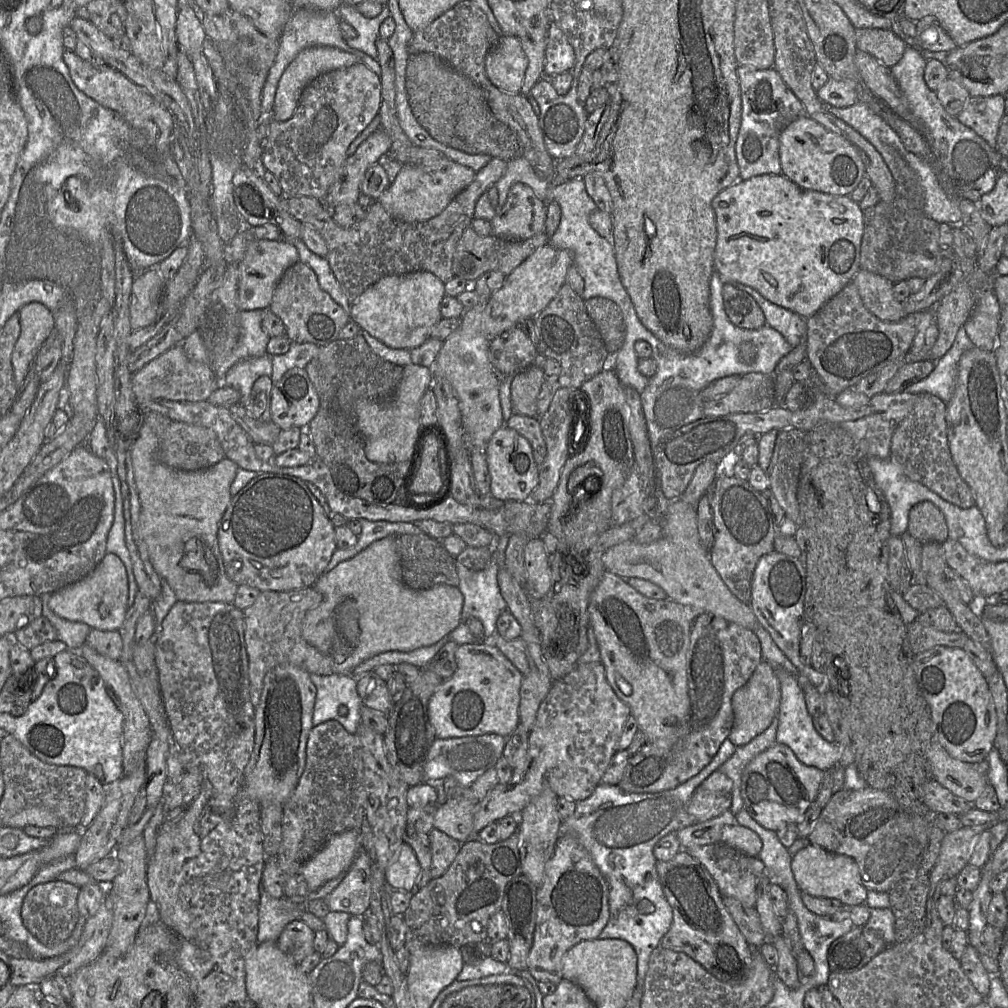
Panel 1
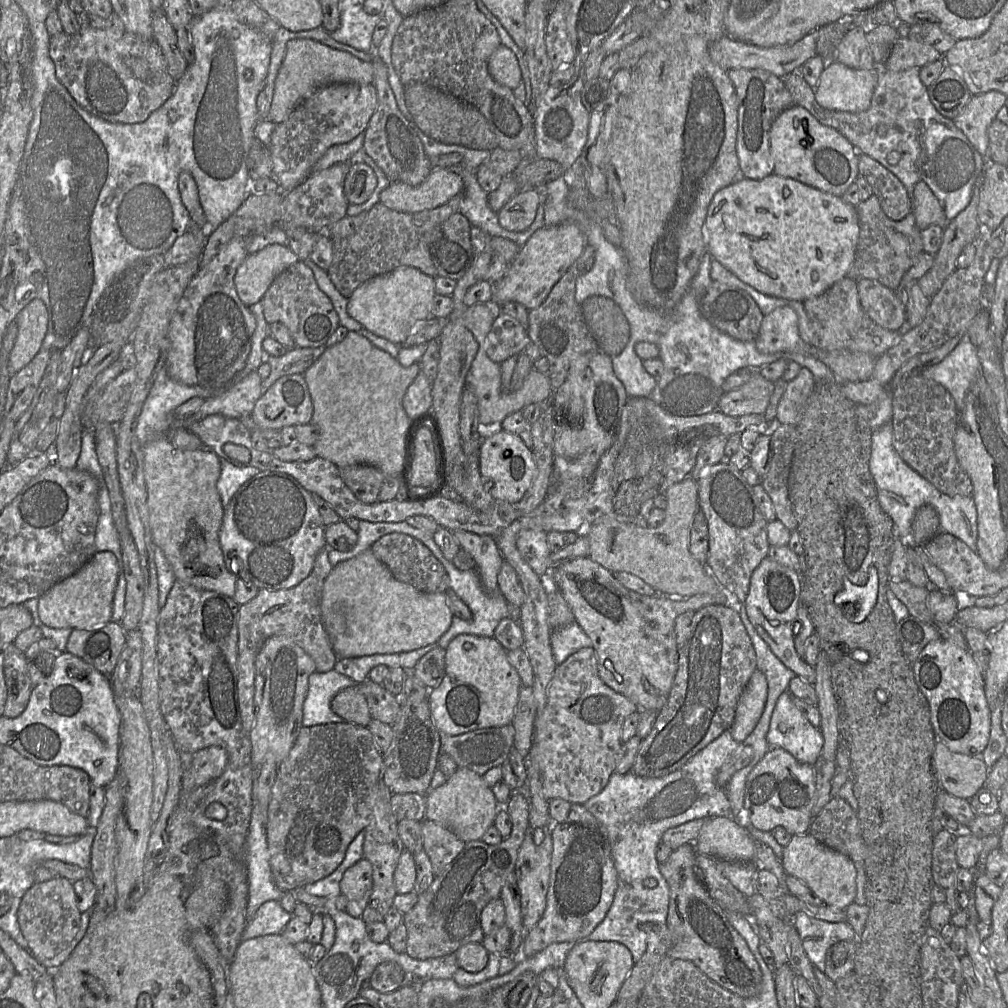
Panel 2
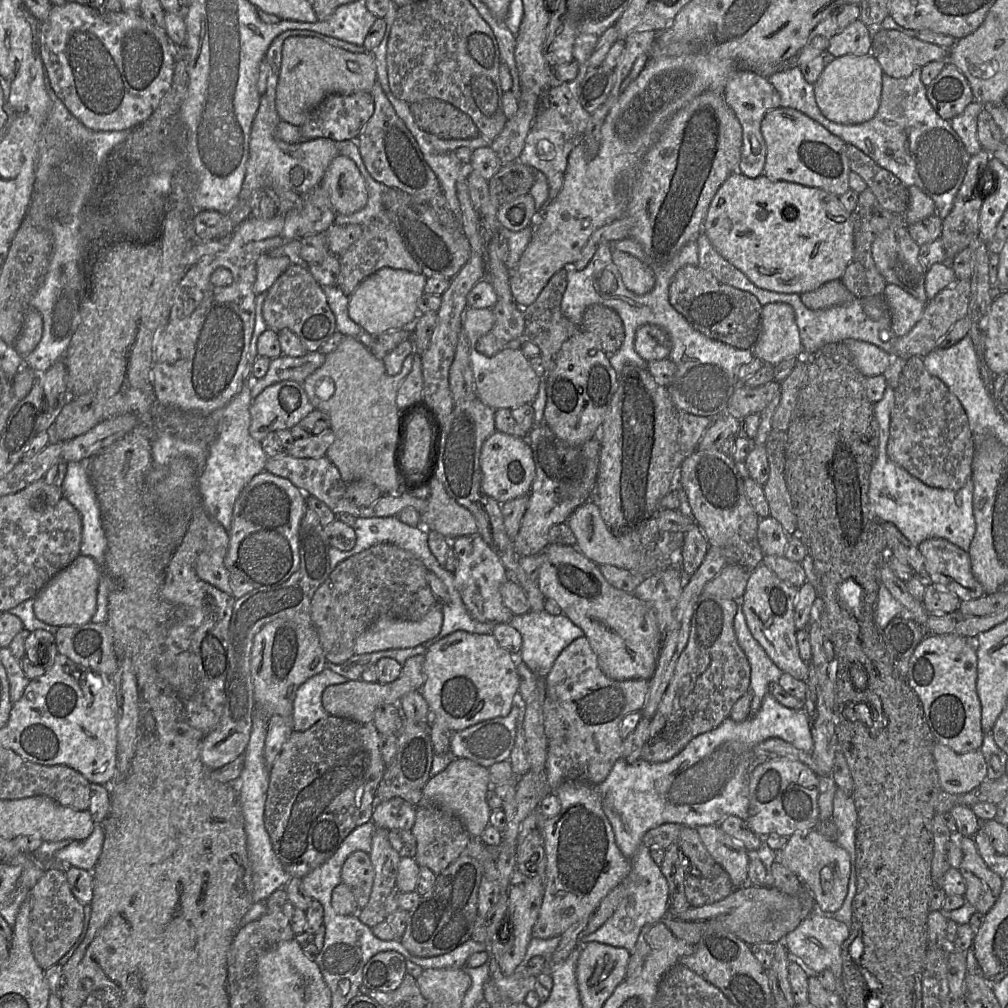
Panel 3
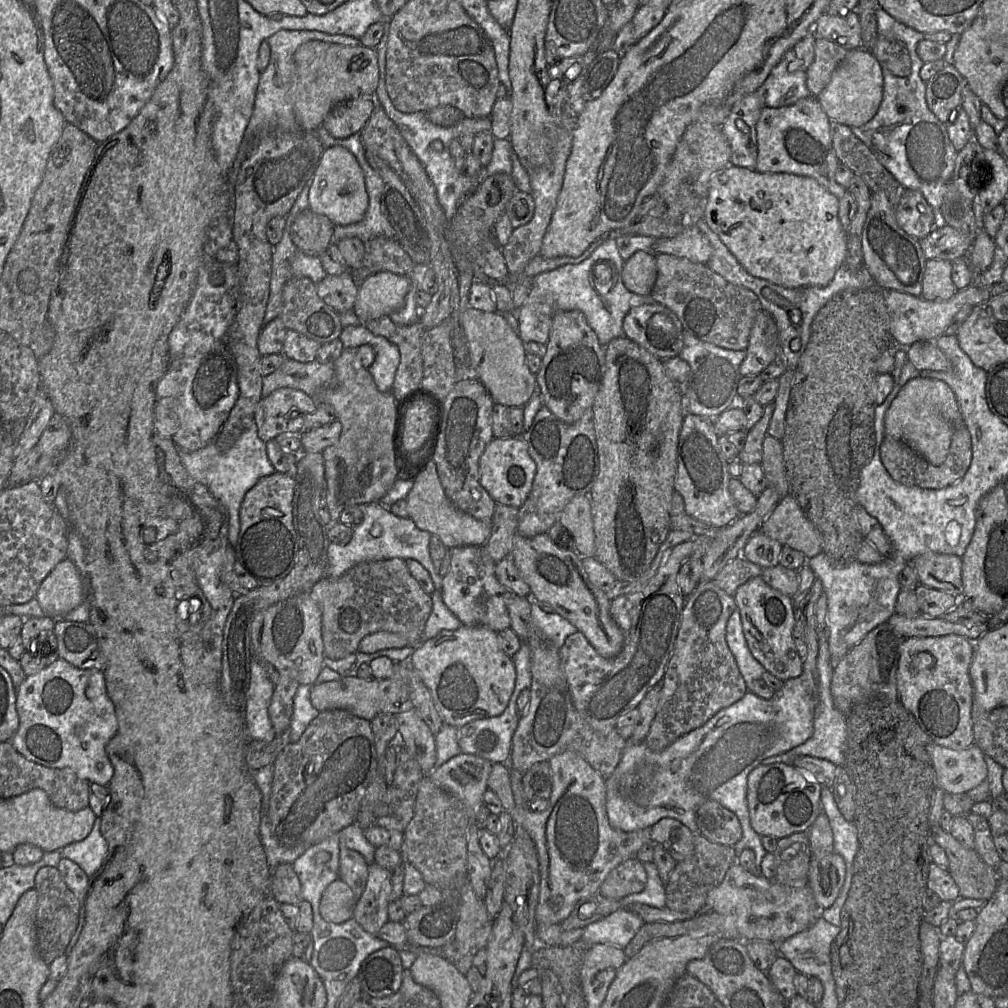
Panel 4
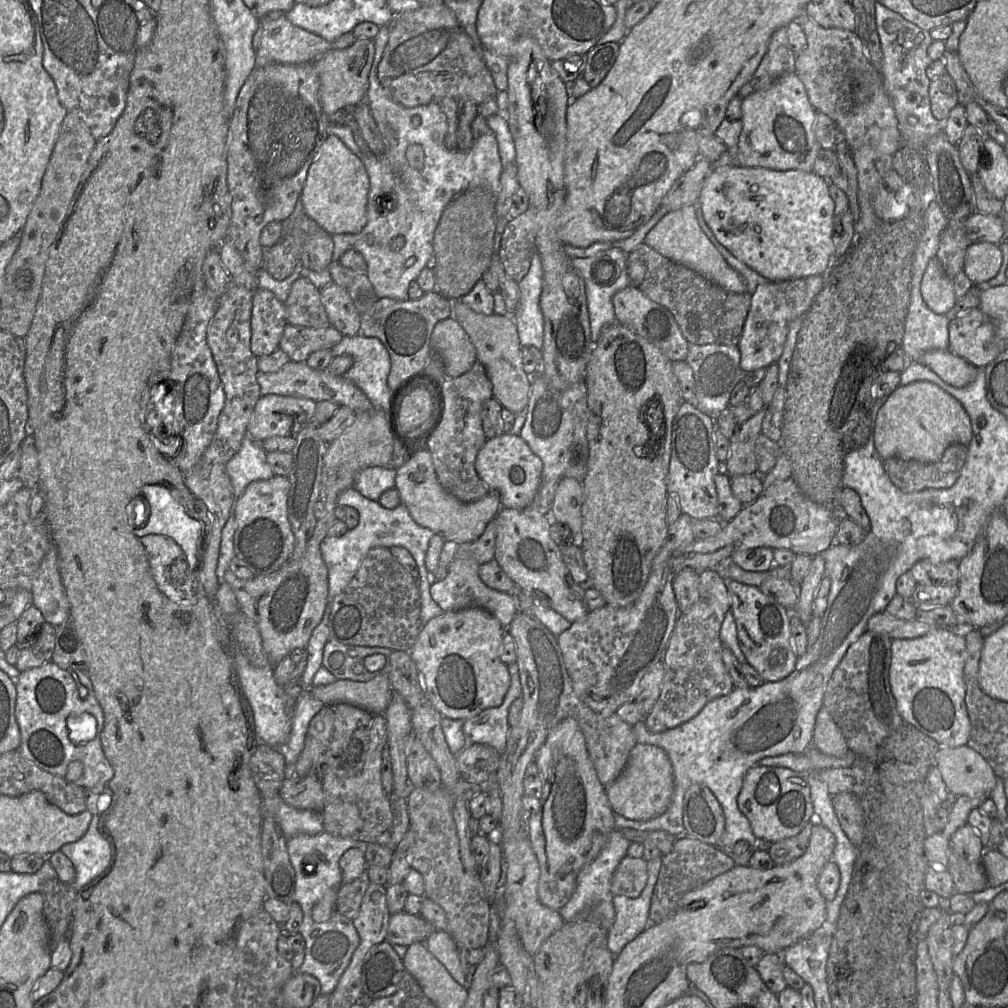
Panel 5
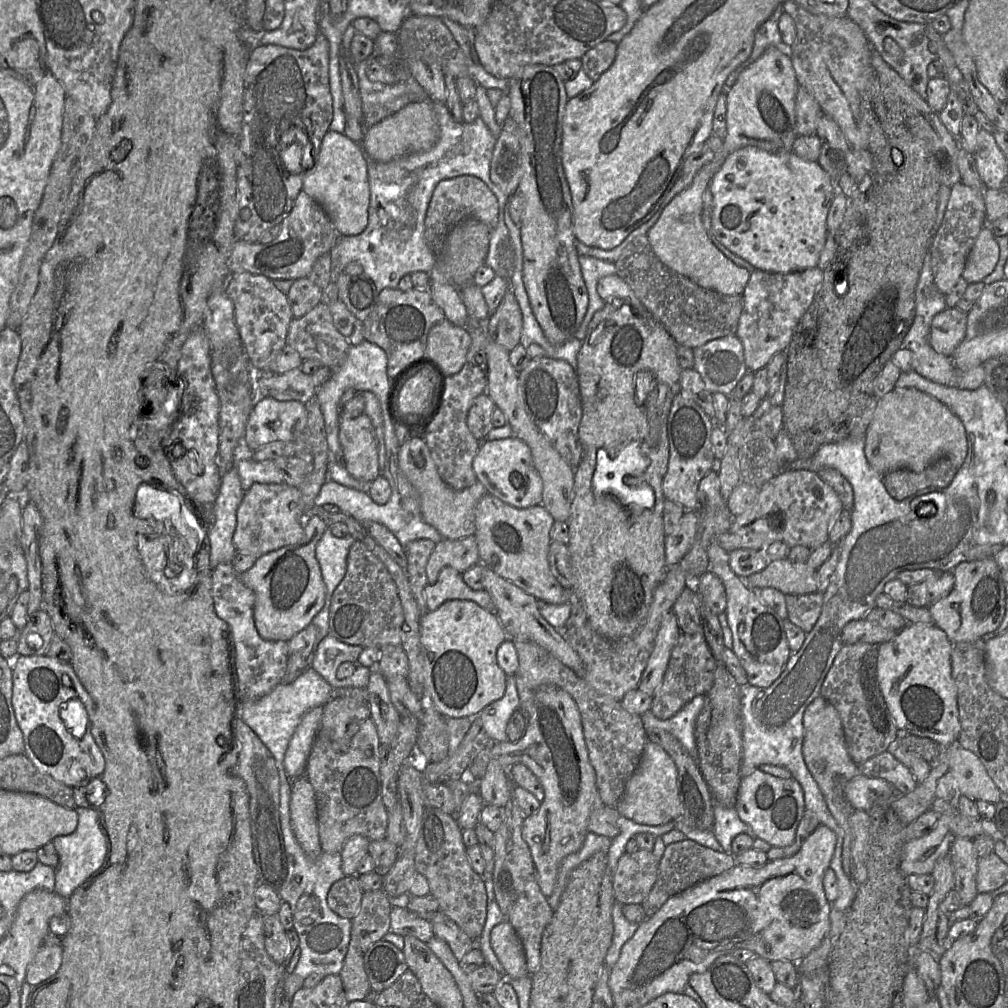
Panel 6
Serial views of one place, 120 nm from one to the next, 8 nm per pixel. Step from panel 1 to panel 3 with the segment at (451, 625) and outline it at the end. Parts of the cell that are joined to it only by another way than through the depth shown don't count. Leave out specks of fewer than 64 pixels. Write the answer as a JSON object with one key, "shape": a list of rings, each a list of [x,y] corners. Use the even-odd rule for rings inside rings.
{"shape":[[[436,604],[419,621],[380,617],[356,639],[354,653],[362,655],[390,649],[413,648],[435,638],[440,633],[442,624],[441,604]]]}

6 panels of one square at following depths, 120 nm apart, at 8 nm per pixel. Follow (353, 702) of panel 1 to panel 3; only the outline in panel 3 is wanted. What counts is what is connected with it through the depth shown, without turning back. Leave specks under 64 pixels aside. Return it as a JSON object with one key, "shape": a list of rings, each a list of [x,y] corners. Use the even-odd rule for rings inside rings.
{"shape":[[[325,668],[305,681],[297,690],[292,714],[292,727],[300,732],[309,729],[319,720],[329,716],[322,705],[322,694],[331,685],[343,684],[348,679]]]}

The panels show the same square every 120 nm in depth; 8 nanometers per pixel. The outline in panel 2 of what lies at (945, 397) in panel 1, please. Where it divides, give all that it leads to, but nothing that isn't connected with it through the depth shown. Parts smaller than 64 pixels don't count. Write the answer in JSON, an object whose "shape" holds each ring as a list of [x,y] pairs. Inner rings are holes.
{"shape":[[[965,333],[957,346],[941,362],[926,368],[922,375],[941,384],[951,394],[959,412],[967,391],[980,375],[981,367],[975,347]]]}

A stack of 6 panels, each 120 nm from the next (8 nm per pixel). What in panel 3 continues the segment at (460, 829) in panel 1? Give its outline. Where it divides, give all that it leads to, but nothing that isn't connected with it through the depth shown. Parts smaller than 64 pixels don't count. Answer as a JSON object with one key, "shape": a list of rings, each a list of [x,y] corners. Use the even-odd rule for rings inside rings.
{"shape":[[[455,758],[445,770],[427,781],[419,805],[436,805],[446,809],[461,820],[472,838],[479,839],[489,825],[492,810],[487,803],[487,796],[491,787],[488,768],[469,759]]]}

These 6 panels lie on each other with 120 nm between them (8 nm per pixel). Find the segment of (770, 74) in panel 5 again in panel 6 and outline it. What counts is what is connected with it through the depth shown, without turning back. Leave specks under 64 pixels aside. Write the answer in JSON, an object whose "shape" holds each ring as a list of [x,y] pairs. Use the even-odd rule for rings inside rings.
{"shape":[[[782,3],[779,4],[772,15],[757,29],[753,44],[752,53],[749,59],[740,67],[744,69],[751,63],[756,61],[768,47],[777,47],[783,53],[791,57],[791,47],[782,42],[781,35],[778,28],[778,21],[783,10]]]}

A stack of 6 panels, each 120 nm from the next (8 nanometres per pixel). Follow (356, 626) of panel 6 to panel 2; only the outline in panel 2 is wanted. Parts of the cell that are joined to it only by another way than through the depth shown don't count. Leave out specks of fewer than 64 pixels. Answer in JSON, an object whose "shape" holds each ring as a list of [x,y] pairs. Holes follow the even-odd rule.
{"shape":[[[390,533],[377,540],[371,551],[391,571],[393,577],[409,584],[424,593],[446,592],[449,588],[449,576],[443,564],[421,541],[402,533]]]}

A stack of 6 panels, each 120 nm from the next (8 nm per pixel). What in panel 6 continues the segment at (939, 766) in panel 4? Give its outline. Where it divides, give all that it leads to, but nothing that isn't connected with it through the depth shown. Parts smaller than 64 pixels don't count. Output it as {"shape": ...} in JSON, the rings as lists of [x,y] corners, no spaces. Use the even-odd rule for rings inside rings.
{"shape":[[[959,745],[949,746],[947,749],[949,771],[953,774],[960,795],[994,804],[1002,801],[1001,790],[975,753]]]}

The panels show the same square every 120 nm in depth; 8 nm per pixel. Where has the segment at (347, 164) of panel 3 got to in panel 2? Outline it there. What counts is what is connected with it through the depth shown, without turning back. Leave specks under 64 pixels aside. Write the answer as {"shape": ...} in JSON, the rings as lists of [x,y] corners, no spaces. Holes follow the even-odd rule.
{"shape":[[[354,162],[344,181],[344,194],[349,204],[362,204],[373,194],[377,186],[374,170],[364,162]]]}

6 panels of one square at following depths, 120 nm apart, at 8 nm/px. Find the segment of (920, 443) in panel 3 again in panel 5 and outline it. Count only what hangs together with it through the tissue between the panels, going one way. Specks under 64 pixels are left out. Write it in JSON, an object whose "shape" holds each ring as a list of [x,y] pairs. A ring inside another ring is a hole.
{"shape":[[[954,443],[944,451],[941,459],[933,464],[892,457],[883,460],[883,466],[891,482],[904,493],[912,493],[924,489],[948,489],[960,477],[967,455],[968,446]]]}

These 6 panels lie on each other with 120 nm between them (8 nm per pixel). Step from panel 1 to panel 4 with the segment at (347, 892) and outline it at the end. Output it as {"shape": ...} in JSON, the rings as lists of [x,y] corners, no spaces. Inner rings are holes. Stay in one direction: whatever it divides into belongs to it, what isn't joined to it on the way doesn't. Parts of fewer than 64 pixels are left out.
{"shape":[[[342,848],[339,857],[339,878],[344,881],[358,899],[366,886],[369,865],[357,851]]]}

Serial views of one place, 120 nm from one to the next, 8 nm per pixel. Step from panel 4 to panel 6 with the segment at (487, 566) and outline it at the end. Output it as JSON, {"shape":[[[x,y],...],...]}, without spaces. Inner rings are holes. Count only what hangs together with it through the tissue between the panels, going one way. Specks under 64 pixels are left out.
{"shape":[[[444,567],[433,585],[426,585],[424,597],[428,611],[434,611],[449,600],[469,600],[496,613],[493,600],[485,590],[473,590],[463,581],[462,573],[452,567]]]}

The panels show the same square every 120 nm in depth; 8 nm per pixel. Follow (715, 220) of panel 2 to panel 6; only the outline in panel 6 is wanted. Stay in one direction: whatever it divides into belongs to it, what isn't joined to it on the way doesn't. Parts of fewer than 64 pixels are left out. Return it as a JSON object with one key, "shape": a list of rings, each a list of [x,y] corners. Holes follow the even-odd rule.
{"shape":[[[746,146],[728,155],[708,188],[713,196],[713,231],[729,251],[765,272],[789,273],[817,267],[828,235],[828,212],[836,195],[836,185],[817,161],[804,160],[793,151],[771,153]]]}

